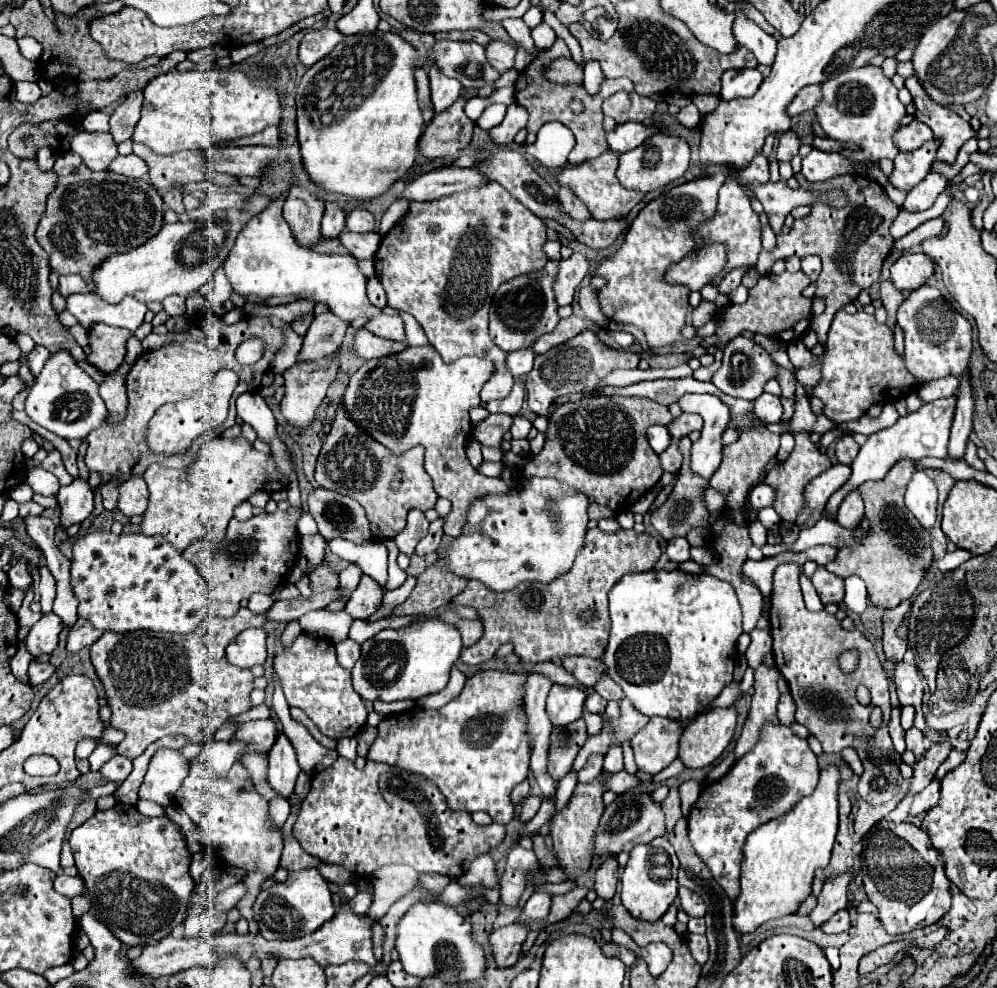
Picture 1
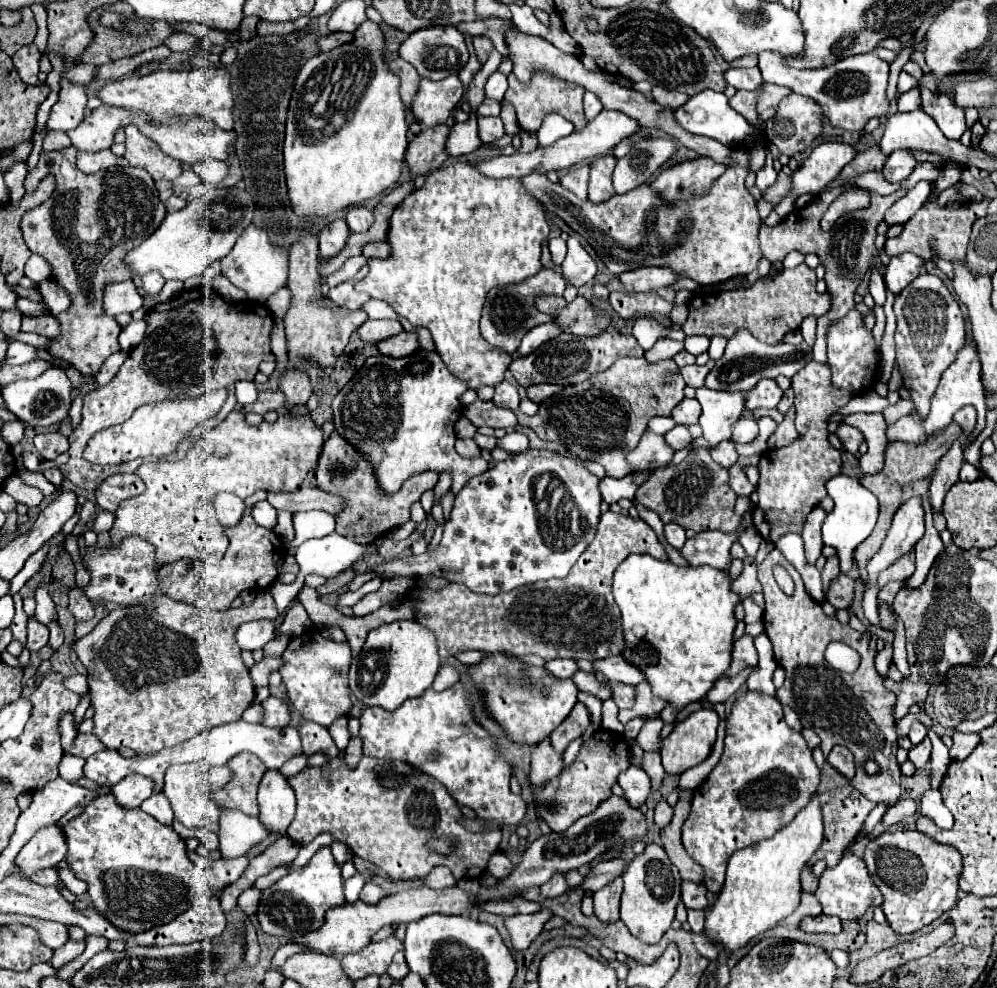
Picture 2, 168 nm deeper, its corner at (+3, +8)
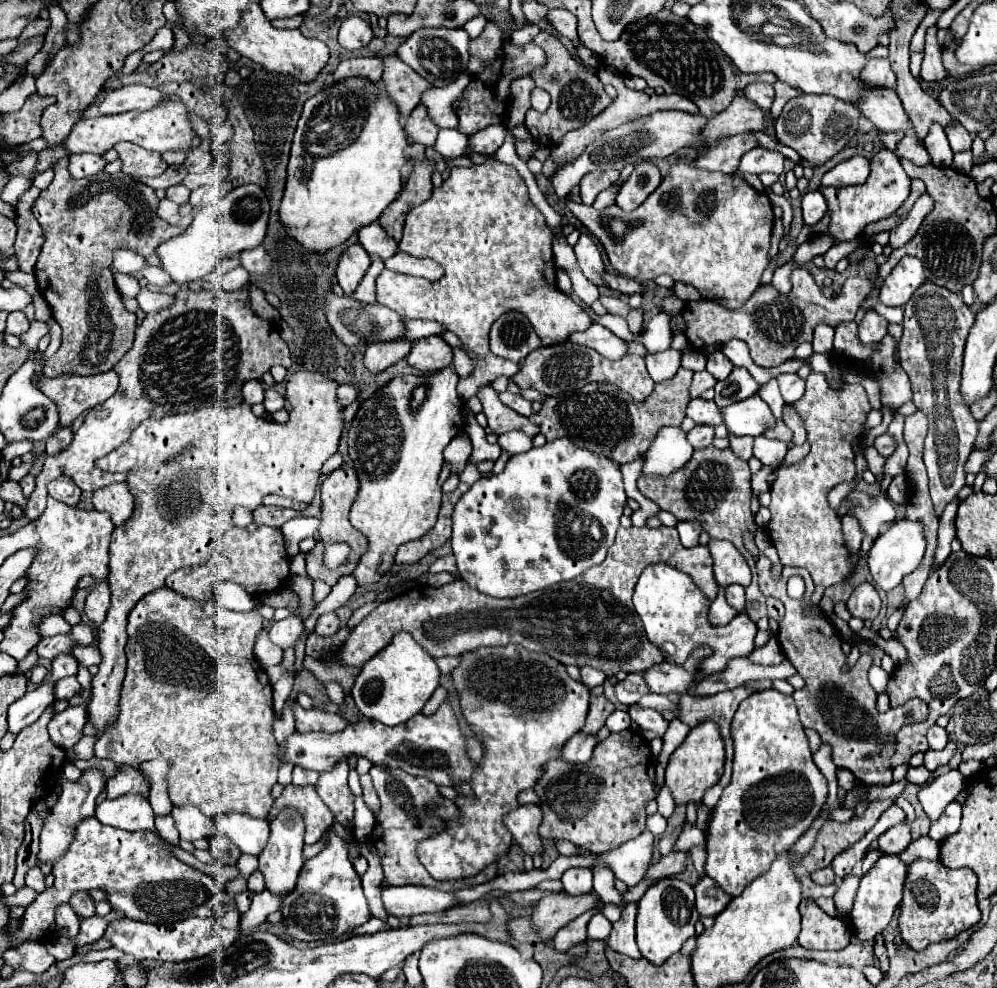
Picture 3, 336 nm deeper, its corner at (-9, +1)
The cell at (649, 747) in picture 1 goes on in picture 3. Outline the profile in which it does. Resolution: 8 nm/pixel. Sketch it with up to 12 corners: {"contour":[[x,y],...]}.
{"contour":[[628,707],[640,729],[654,731],[660,739],[668,729],[660,713]]}

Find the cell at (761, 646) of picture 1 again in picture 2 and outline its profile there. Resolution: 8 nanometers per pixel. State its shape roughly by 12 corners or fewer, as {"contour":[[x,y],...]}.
{"contour":[[752,636],[734,642],[728,676],[758,664]]}

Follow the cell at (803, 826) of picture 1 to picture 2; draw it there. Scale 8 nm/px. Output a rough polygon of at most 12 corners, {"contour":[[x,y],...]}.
{"contour":[[818,796],[772,838],[738,850],[706,910],[728,952],[800,904],[822,844]]}

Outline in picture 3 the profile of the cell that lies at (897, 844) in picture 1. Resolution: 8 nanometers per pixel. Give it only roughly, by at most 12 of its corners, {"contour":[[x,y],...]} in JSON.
{"contour":[[908,865],[900,935],[916,951],[980,921],[978,877]]}

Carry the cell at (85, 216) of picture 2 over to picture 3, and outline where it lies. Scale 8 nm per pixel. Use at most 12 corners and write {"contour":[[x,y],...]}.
{"contour":[[68,159],[34,201],[40,293],[62,327],[44,365],[110,371],[136,315],[112,257],[182,233],[126,173],[74,179]]}

